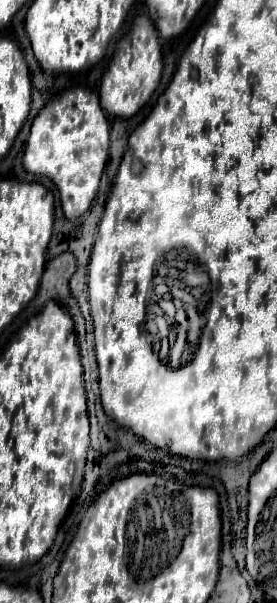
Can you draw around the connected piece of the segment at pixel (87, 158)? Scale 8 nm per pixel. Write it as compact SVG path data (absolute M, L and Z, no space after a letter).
M68 89L50 101L32 123L32 131L24 151L24 169L54 181L60 193L60 205L66 219L84 215L100 185L102 171L108 161L110 121L100 113L100 101L94 91Z

